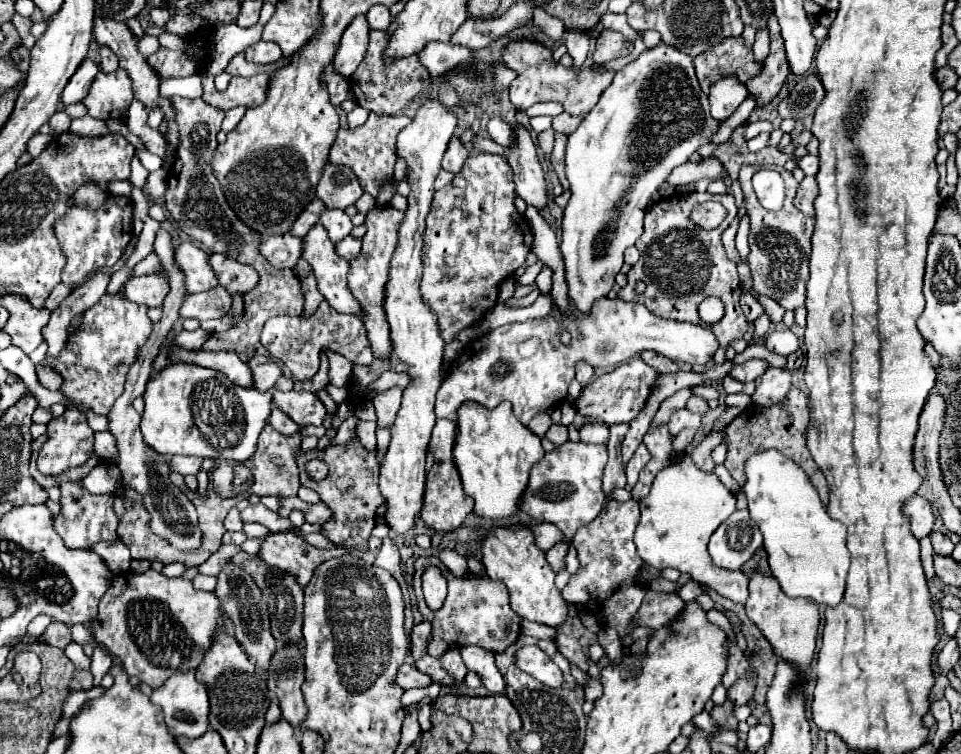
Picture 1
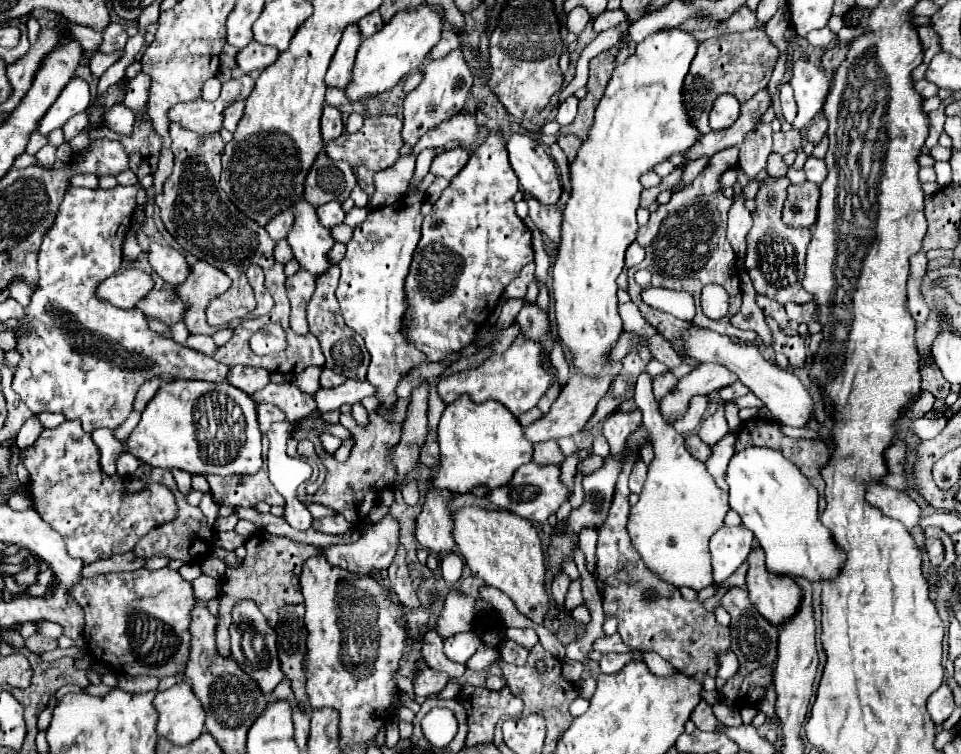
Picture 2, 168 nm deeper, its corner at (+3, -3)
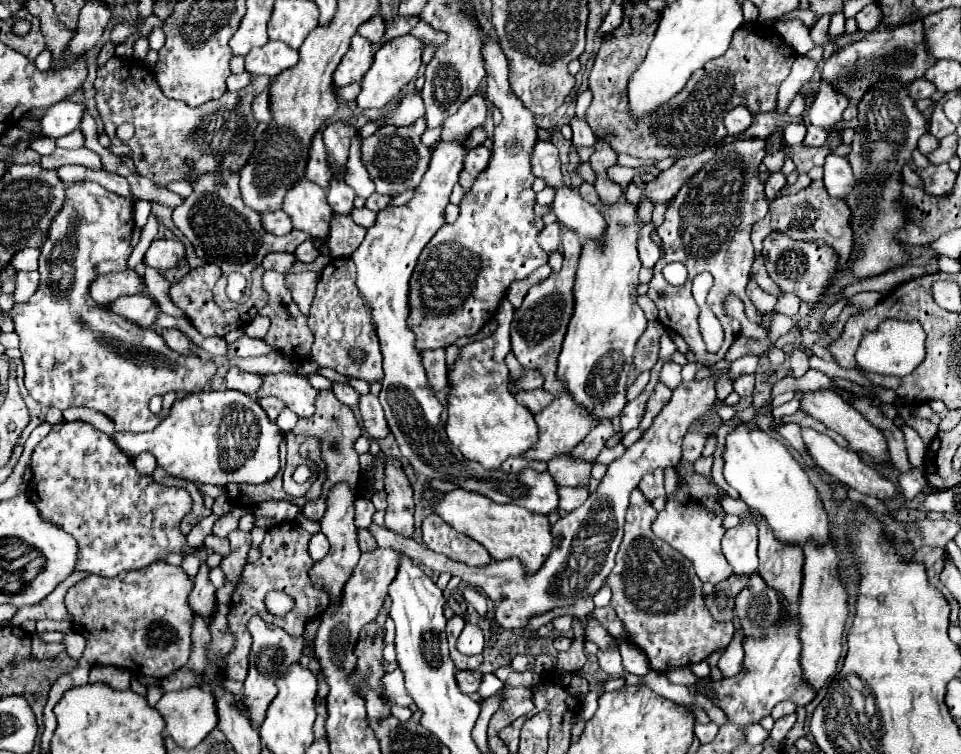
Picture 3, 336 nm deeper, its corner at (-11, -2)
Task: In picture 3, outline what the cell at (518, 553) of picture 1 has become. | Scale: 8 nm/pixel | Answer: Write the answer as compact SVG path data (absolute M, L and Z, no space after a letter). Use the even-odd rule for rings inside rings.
M456 489L446 493L438 503L434 503L434 511L458 533L484 545L484 549L492 555L494 561L504 561L512 557L520 559L526 575L534 575L544 565L552 551L552 533L548 517L530 513L524 507L500 505L480 493Z

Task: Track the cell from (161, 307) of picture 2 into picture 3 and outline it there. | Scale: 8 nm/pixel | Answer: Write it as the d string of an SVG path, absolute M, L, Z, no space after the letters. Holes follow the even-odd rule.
M146 293L120 297L116 303L110 303L108 309L112 309L114 313L118 313L122 317L128 317L130 321L134 321L134 323L138 323L140 327L146 327L146 329L154 327L156 317L160 313L158 303L152 297L148 297Z

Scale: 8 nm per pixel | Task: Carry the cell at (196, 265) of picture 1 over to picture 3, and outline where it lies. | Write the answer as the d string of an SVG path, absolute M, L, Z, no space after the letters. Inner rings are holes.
M154 239L144 255L144 263L154 269L174 269L186 259L184 243L178 239Z

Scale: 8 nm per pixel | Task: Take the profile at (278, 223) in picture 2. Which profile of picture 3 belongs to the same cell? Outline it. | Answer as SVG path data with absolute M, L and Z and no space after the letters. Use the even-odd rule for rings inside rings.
M276 211L276 213L264 213L260 215L264 229L270 231L272 235L288 235L288 231L292 231L292 221L288 219L288 215L284 215L284 211Z

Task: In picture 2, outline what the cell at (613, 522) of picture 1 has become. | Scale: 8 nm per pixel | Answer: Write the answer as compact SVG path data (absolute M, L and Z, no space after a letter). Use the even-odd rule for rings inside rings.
M640 410L614 412L604 420L604 436L608 438L612 454L618 454L624 450L626 438L630 436L630 432L634 432L634 428L638 428L638 424L642 424Z

